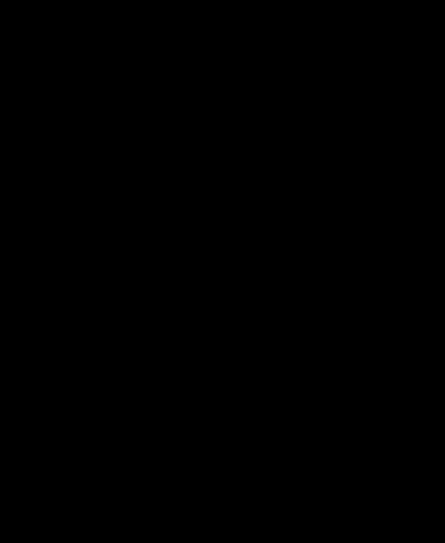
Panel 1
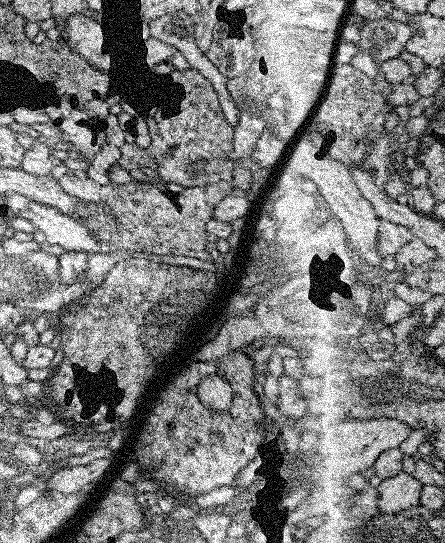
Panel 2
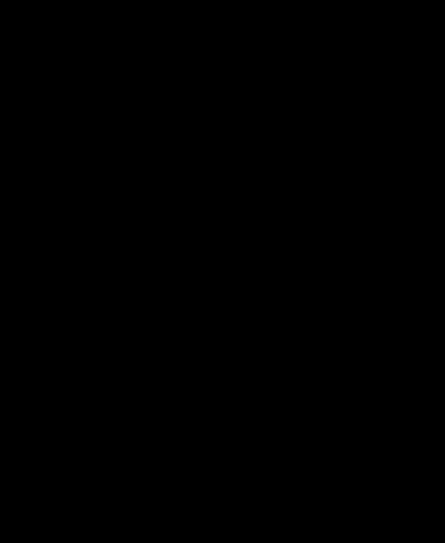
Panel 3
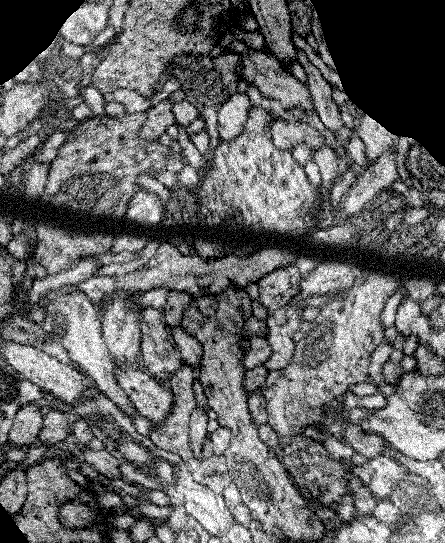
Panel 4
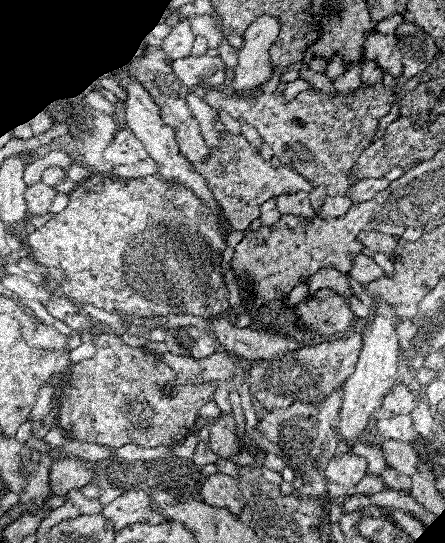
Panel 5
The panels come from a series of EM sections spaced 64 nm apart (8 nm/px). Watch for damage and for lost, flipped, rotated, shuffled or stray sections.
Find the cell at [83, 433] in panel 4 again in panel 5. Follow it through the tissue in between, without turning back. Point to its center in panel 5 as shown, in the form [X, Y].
[375, 378]

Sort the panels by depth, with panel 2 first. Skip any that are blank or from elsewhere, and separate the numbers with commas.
2, 5, 4

